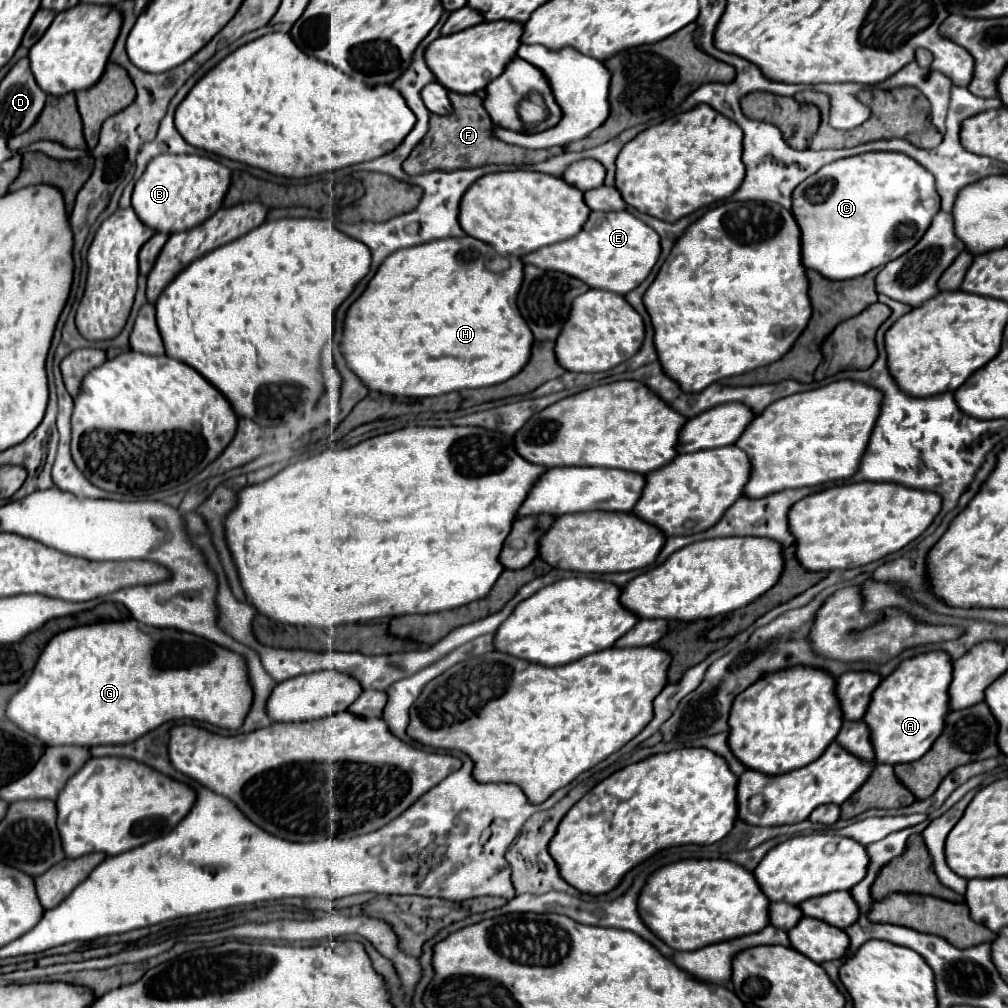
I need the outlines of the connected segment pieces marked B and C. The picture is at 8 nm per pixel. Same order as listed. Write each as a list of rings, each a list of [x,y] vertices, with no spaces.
[[[163,154],[149,162],[143,176],[133,190],[131,206],[139,220],[155,232],[183,232],[205,222],[215,210],[221,208],[225,192],[231,182],[231,172],[223,164],[205,156],[173,156]]]
[[[865,152],[859,156],[843,158],[823,166],[811,178],[805,178],[793,192],[793,216],[801,226],[803,264],[819,270],[829,280],[847,280],[861,276],[877,266],[899,258],[911,250],[933,216],[939,210],[939,194],[935,190],[935,178],[917,160],[901,152]]]

